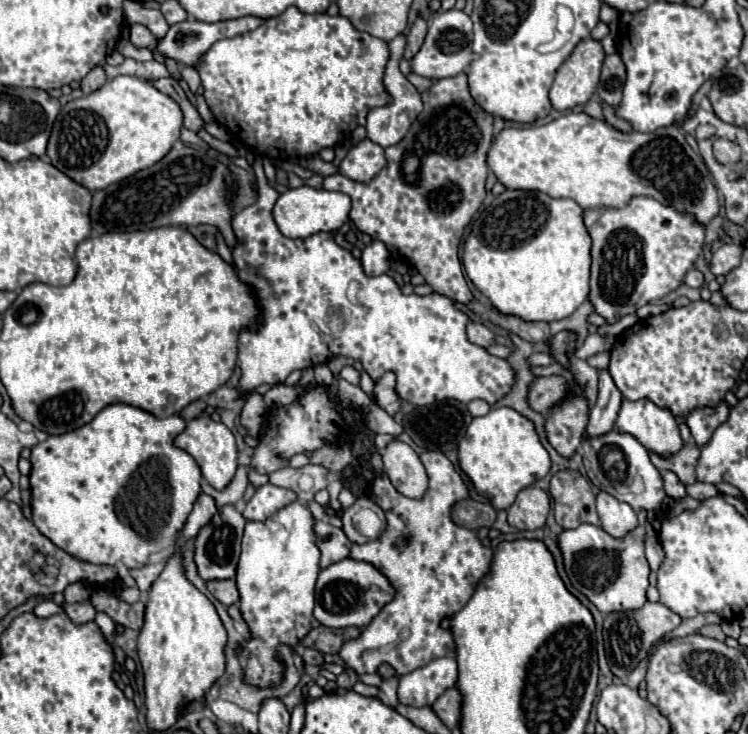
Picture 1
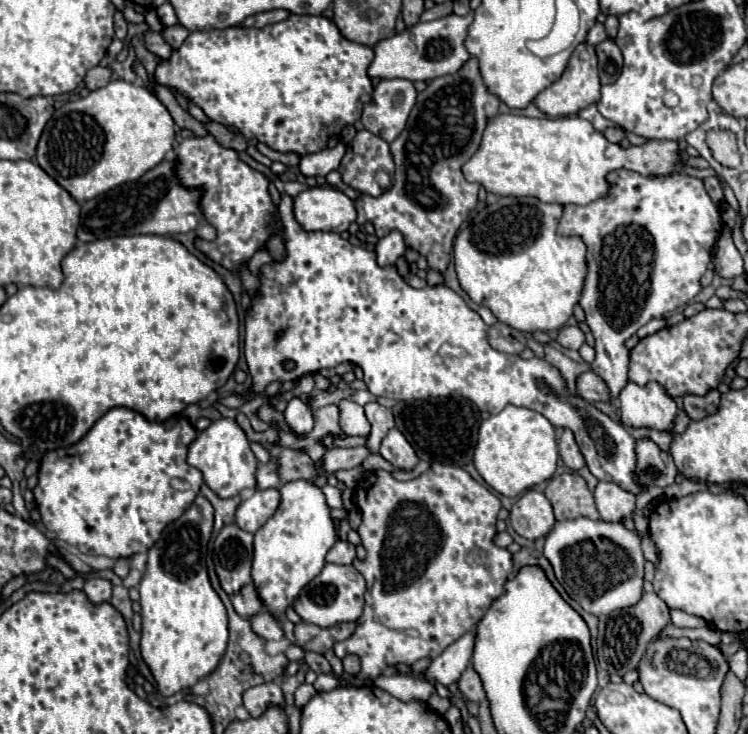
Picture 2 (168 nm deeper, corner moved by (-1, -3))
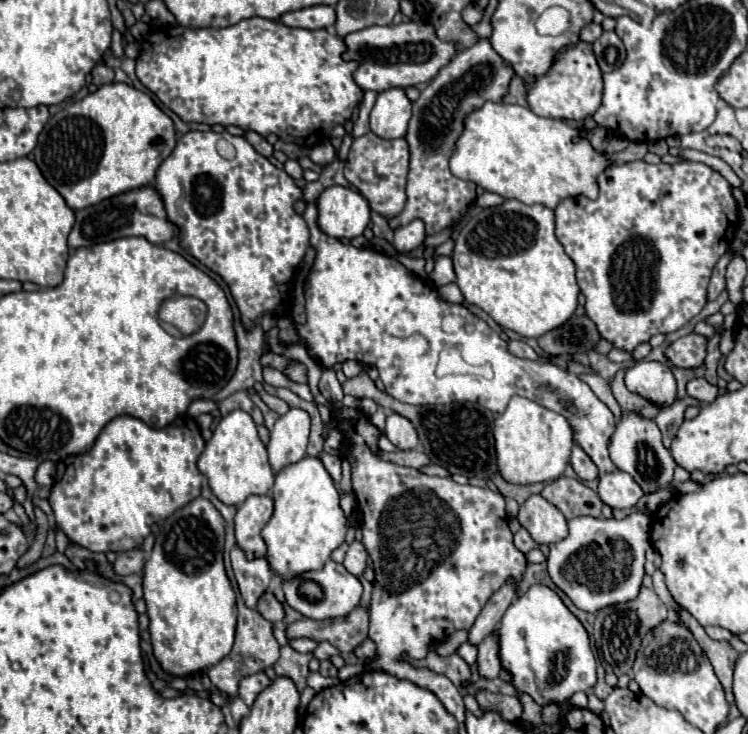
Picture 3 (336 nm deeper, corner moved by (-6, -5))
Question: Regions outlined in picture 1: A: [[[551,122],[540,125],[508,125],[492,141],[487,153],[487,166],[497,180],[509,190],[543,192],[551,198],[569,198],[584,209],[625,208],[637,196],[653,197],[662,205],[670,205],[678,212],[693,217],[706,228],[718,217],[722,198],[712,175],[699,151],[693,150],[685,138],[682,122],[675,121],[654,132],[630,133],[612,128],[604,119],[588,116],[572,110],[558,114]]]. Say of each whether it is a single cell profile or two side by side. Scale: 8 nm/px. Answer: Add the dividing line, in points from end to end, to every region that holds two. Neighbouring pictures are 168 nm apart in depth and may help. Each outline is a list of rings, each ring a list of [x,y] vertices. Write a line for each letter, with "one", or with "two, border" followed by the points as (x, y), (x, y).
A: one

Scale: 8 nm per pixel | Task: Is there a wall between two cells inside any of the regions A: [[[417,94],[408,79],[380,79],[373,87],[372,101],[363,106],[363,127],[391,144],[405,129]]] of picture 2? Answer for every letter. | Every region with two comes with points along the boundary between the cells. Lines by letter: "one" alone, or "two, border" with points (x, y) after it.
A: one

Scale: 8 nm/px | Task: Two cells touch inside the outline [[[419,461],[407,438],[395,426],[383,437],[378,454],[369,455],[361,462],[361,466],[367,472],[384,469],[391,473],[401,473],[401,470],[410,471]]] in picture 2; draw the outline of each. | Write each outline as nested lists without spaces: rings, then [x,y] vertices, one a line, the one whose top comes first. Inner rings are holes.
[[[396,426],[383,437],[378,454],[395,467],[406,471],[413,469],[420,461],[407,438]]]
[[[372,454],[361,462],[361,466],[367,471],[376,471],[376,469],[384,469],[391,473],[401,473],[401,469],[387,462],[382,455]]]

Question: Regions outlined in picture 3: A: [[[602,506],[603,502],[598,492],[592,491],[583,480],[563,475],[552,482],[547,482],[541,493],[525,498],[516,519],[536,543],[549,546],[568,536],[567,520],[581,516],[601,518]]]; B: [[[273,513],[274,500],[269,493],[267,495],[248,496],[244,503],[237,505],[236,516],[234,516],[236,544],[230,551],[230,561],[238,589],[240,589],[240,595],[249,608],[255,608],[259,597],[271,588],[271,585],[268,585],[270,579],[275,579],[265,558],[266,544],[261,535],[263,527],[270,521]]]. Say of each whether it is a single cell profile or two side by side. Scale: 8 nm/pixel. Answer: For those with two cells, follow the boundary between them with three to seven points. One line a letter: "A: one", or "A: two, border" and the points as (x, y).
A: two, border (538, 494), (541, 494), (551, 502), (566, 520)
B: two, border (236, 544), (250, 556), (264, 556)

